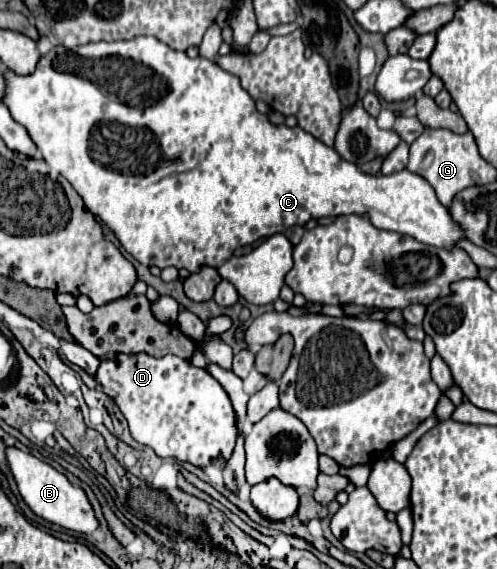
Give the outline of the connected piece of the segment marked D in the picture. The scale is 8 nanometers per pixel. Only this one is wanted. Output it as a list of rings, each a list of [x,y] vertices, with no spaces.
[[[117,353],[113,359],[101,359],[95,379],[105,391],[115,393],[113,401],[127,419],[133,439],[151,447],[159,457],[173,457],[181,463],[191,463],[201,469],[217,459],[223,459],[225,463],[231,459],[239,435],[237,415],[227,391],[205,369],[195,367],[191,361],[177,355],[151,357],[149,353]]]

